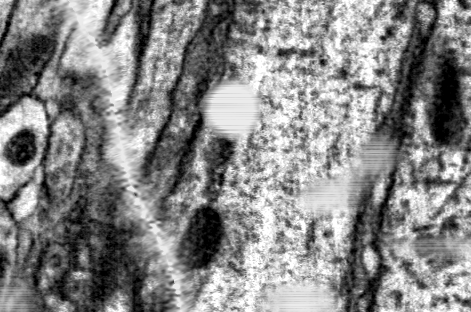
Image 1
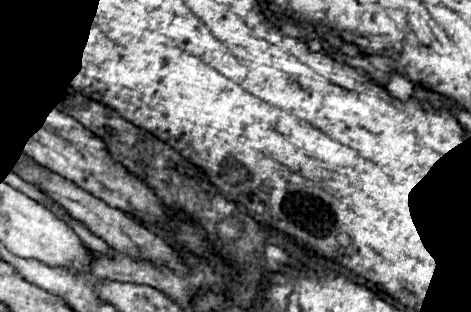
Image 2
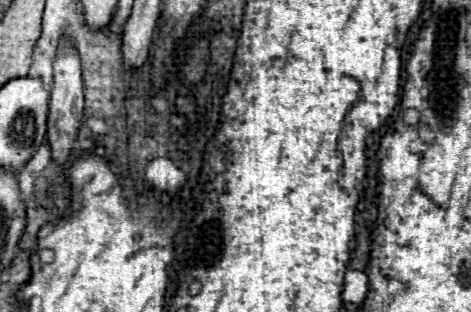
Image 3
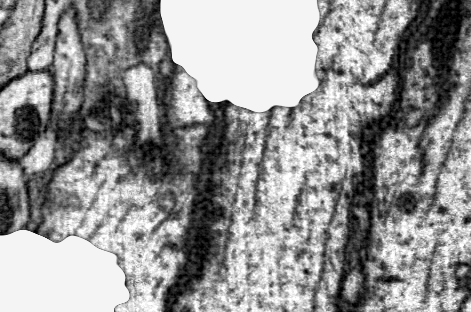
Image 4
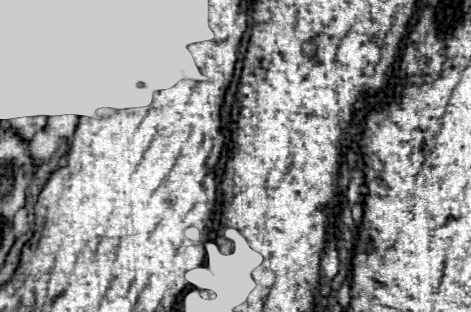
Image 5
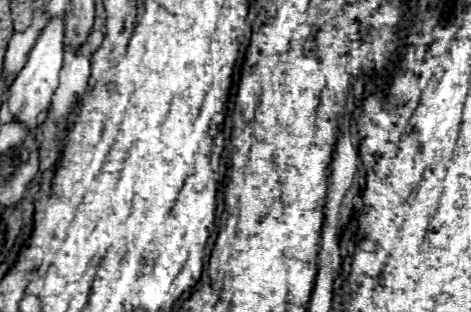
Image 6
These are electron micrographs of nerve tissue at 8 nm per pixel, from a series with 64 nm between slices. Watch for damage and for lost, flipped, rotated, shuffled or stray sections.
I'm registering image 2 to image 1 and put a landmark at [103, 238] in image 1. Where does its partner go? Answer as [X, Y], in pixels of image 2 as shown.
[260, 309]

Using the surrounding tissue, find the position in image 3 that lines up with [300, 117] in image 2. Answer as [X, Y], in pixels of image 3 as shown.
[294, 203]

